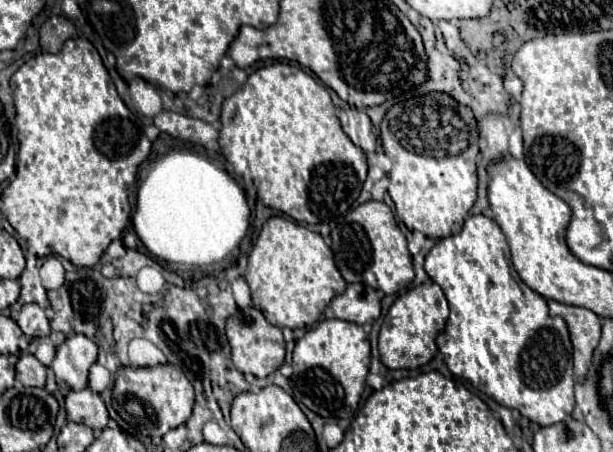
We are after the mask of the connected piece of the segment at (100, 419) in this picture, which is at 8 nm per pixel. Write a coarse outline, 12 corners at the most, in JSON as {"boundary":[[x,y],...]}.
{"boundary":[[90,388],[66,394],[68,420],[96,432],[108,426],[108,410]]}

